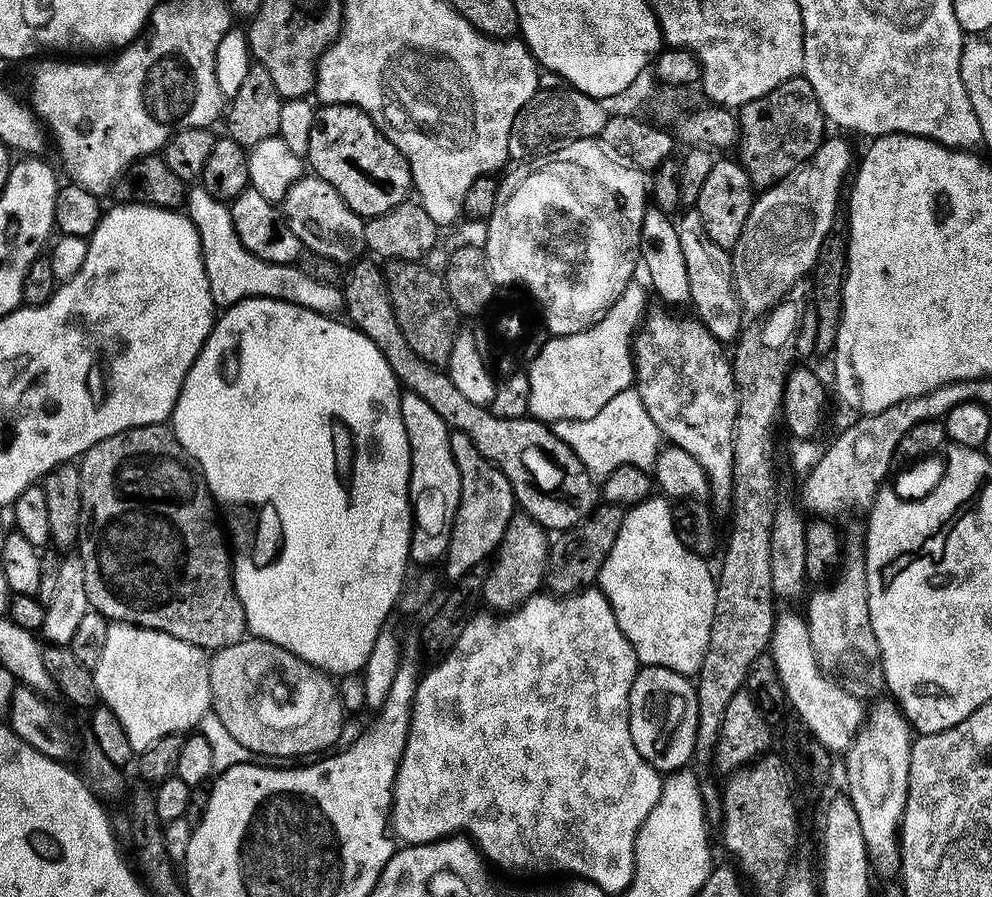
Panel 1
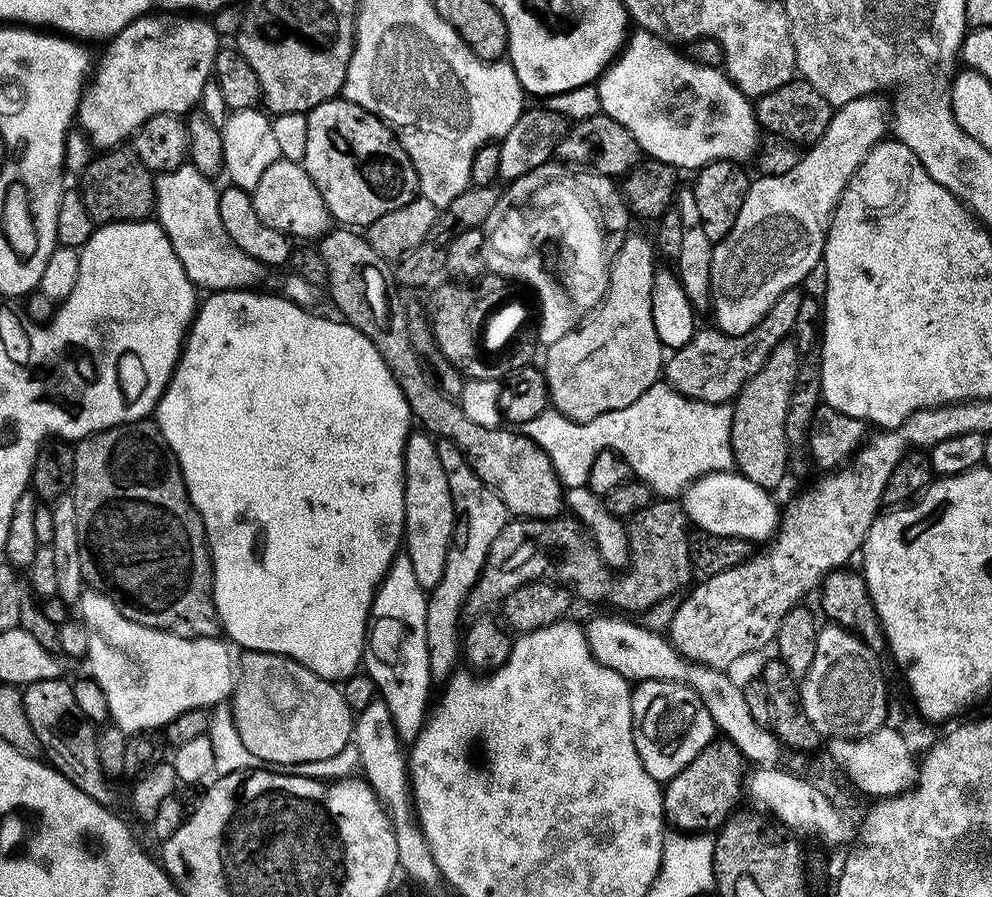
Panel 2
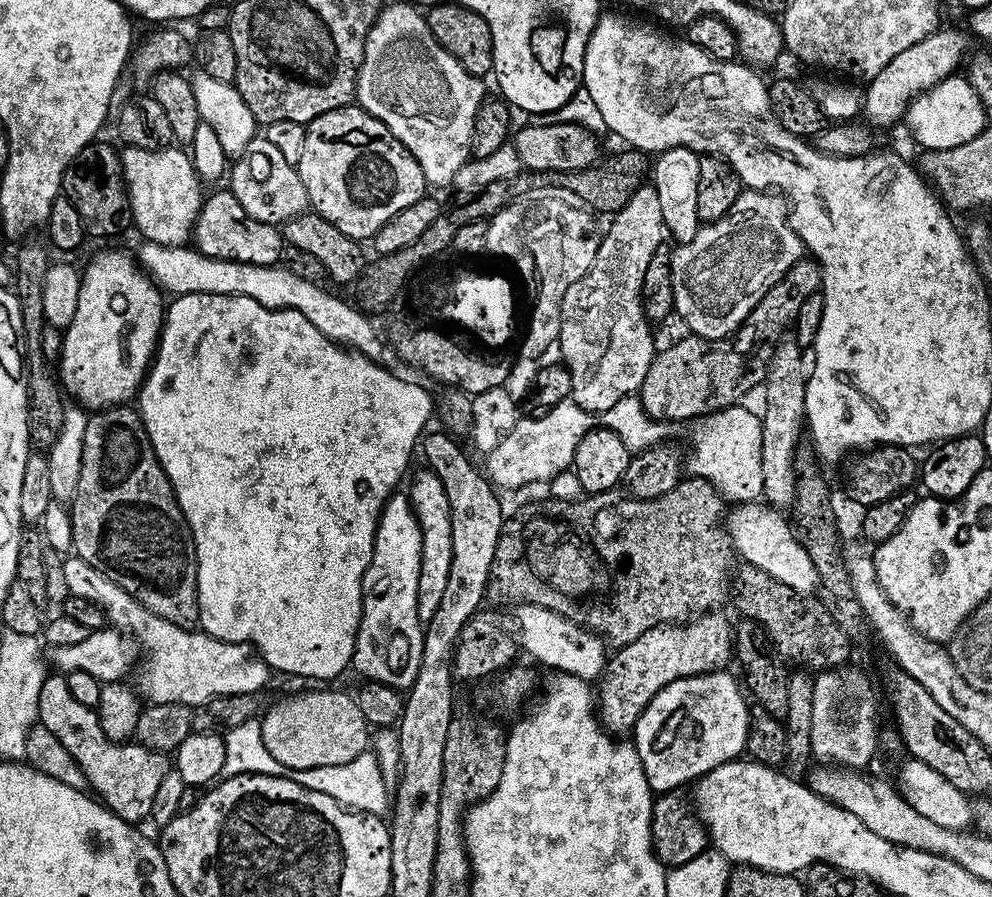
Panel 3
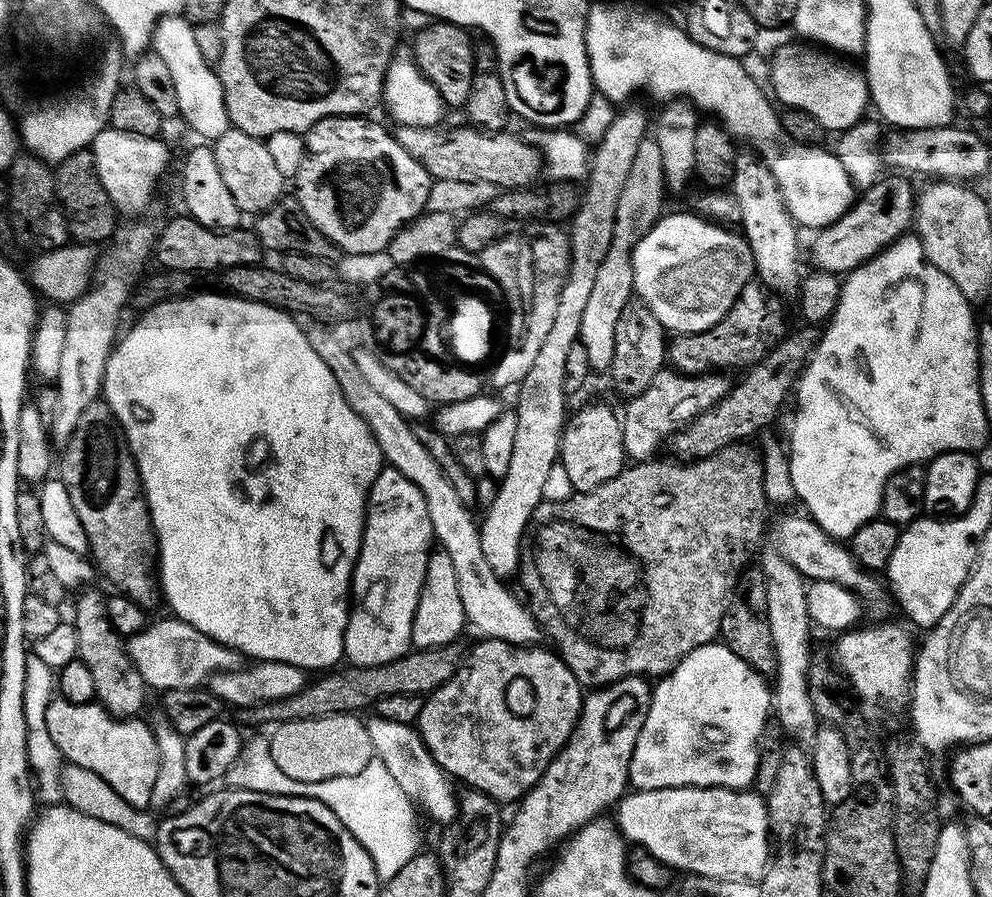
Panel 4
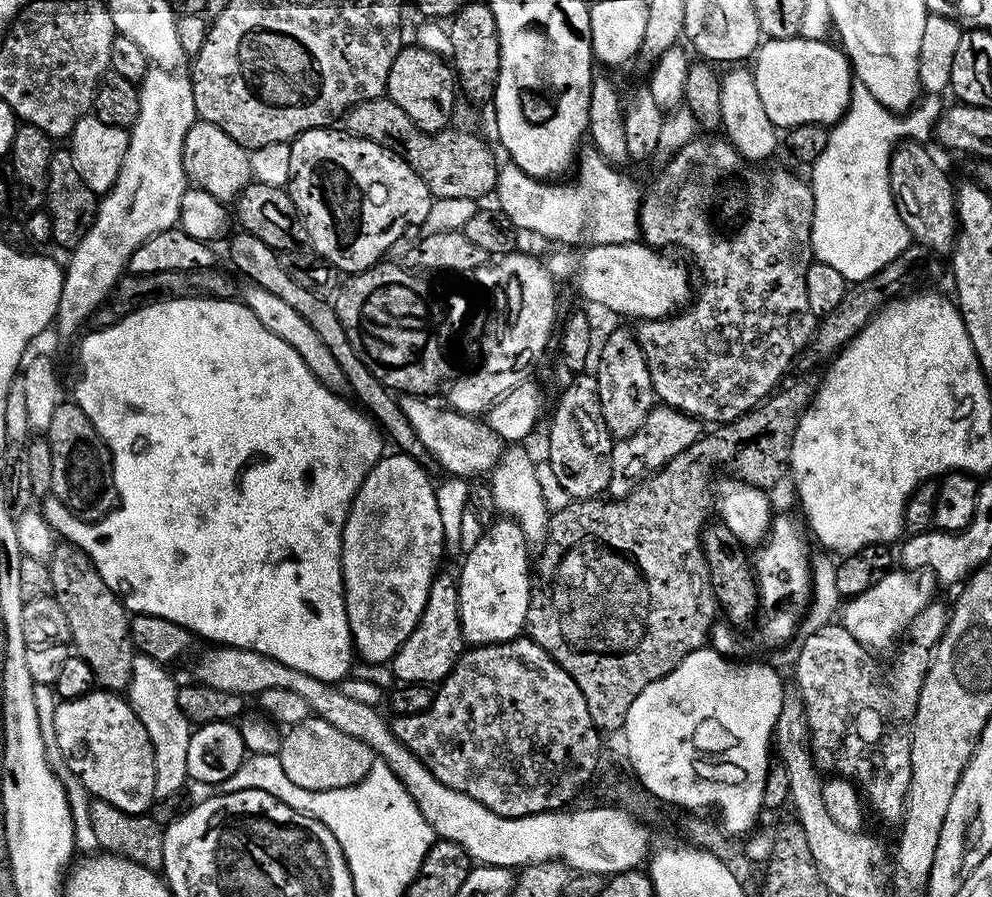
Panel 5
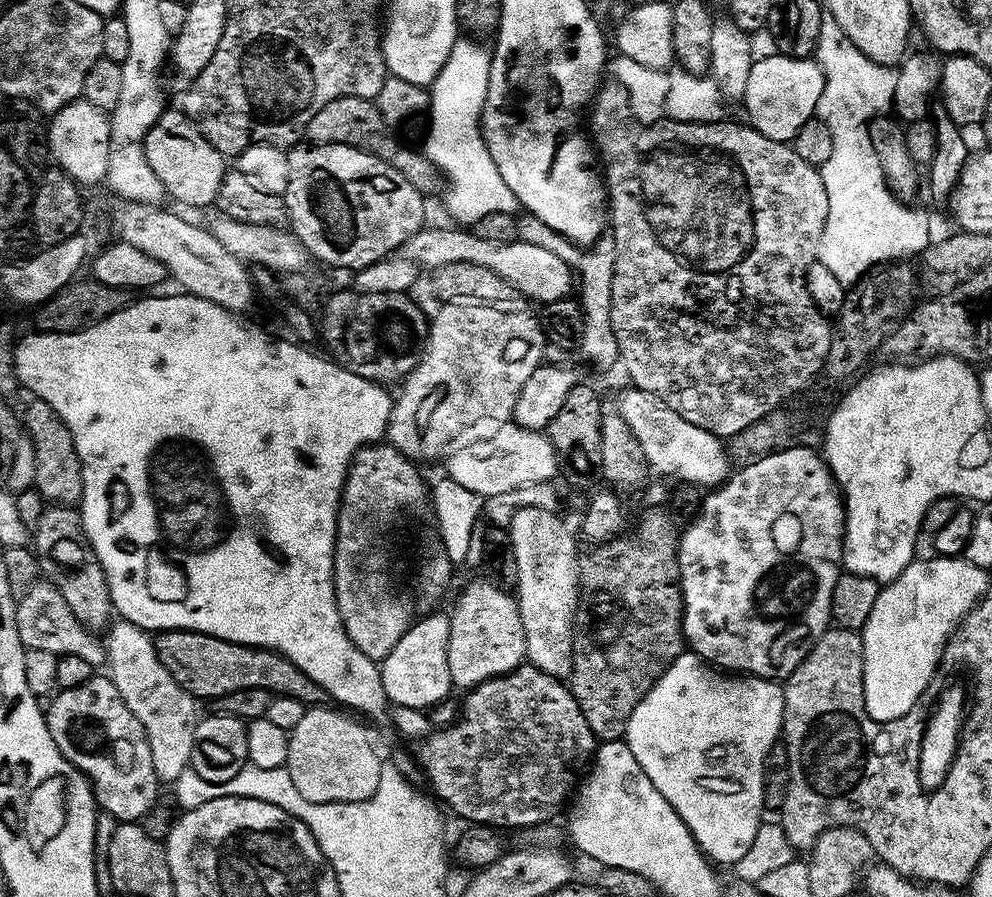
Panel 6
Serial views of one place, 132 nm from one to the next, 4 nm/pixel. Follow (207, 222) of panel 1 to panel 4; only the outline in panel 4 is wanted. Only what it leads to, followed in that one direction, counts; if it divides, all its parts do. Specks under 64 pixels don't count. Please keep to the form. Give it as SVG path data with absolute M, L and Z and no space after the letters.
M111 126L101 130L90 145L94 166L102 182L102 190L110 194L117 213L136 216L148 208L156 192L156 179L168 168L168 148L163 139L142 134L126 134Z

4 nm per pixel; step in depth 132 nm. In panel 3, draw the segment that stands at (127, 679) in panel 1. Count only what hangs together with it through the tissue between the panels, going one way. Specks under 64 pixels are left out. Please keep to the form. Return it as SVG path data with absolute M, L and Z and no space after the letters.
M69 555L64 561L64 570L66 586L71 595L90 598L90 602L94 602L104 612L105 621L111 627L134 637L142 653L142 664L144 660L138 688L145 701L195 706L213 700L216 696L259 693L260 687L267 682L270 675L268 663L252 645L215 640L203 630L179 628L158 618L133 596L126 594L122 586L110 582L110 578L102 574L102 570L94 570L94 566L90 566L90 562L86 562L81 556Z

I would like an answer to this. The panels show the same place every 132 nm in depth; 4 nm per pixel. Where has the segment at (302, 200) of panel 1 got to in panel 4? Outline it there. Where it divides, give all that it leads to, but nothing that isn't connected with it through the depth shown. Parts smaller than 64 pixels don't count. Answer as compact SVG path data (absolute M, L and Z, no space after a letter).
M229 126L227 130L221 134L214 142L212 148L214 158L217 160L218 169L221 170L221 176L230 194L234 196L234 202L240 208L241 213L259 214L267 212L273 204L281 199L280 196L284 192L284 184L286 184L286 177L278 174L278 169L274 166L274 161L270 159L270 150L267 143L259 136L251 136L242 130Z

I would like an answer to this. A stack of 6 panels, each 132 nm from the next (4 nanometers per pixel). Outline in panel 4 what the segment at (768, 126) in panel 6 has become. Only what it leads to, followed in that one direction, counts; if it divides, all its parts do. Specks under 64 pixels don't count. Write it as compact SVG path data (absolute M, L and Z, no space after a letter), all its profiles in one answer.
M795 43L778 49L772 56L771 91L774 96L776 91L775 99L780 99L785 109L797 108L810 114L824 129L832 131L833 128L836 134L854 127L870 108L868 82L863 71L856 69L855 72L850 65L843 64L848 62L827 51Z

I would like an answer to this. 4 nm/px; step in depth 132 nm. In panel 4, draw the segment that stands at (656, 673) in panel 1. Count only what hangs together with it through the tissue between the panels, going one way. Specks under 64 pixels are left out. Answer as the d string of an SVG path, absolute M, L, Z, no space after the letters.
M723 642L704 644L694 649L672 672L665 675L652 689L652 701L646 714L646 722L636 739L634 754L630 762L628 779L633 789L654 790L655 788L734 788L748 790L753 787L756 767L760 757L760 737L764 734L764 725L770 720L770 684L763 675L751 668L737 654L732 653Z

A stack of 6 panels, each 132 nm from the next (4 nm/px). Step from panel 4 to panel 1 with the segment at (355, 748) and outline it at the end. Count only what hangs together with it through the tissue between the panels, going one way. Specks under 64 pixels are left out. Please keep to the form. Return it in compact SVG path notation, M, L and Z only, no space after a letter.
M245 638L211 653L208 677L212 695L210 708L215 720L222 722L227 732L257 757L324 754L336 748L346 713L338 698L333 677L329 673L321 672L313 664L299 660L293 652L265 640Z

